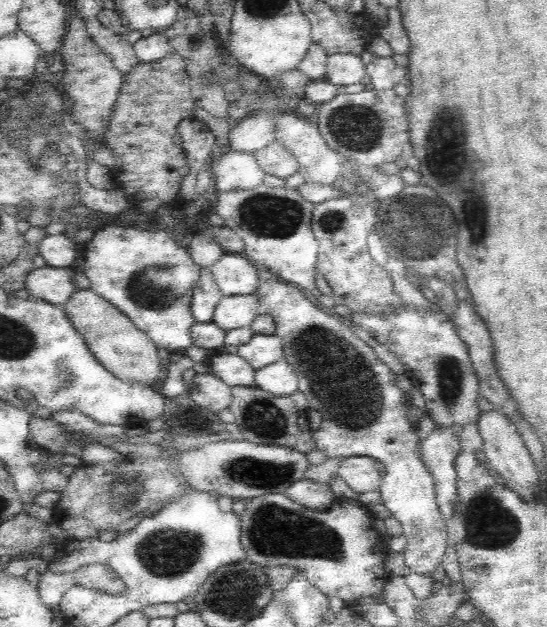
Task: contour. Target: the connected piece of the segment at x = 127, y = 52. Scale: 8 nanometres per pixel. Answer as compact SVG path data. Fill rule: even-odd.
M97 18L87 19L87 34L91 40L106 53L113 62L114 68L123 74L123 77L133 71L139 64L139 58L135 55L131 44L116 35L111 29L103 26Z

